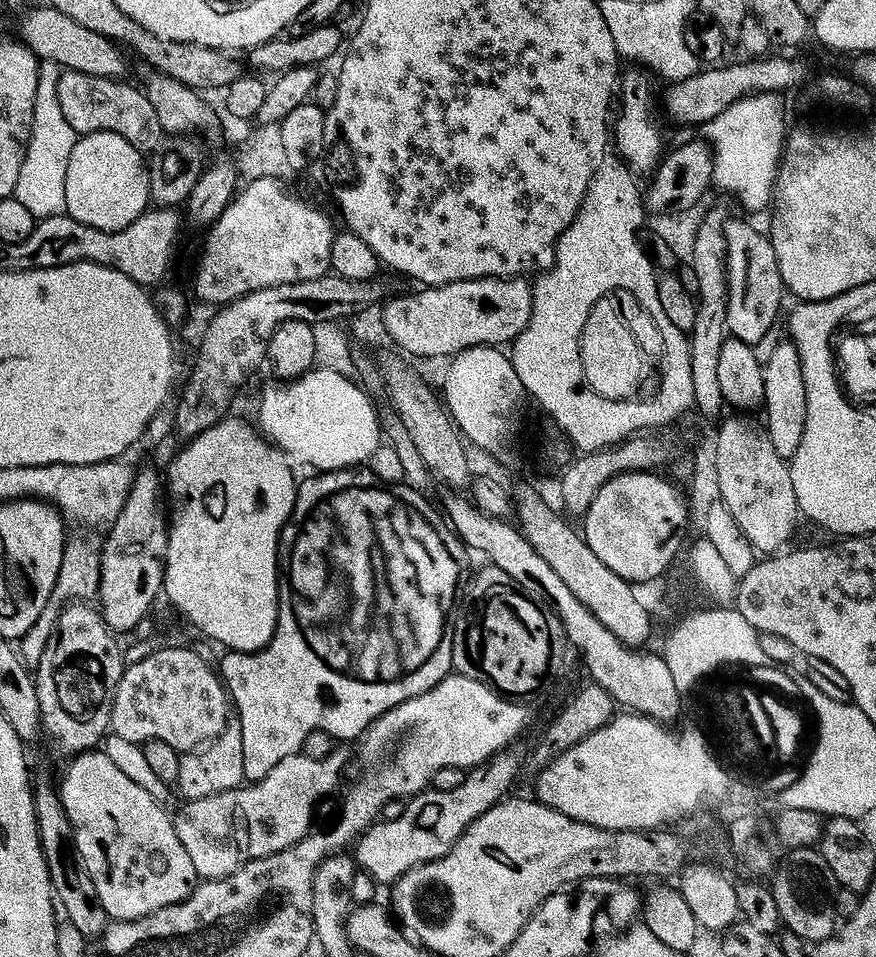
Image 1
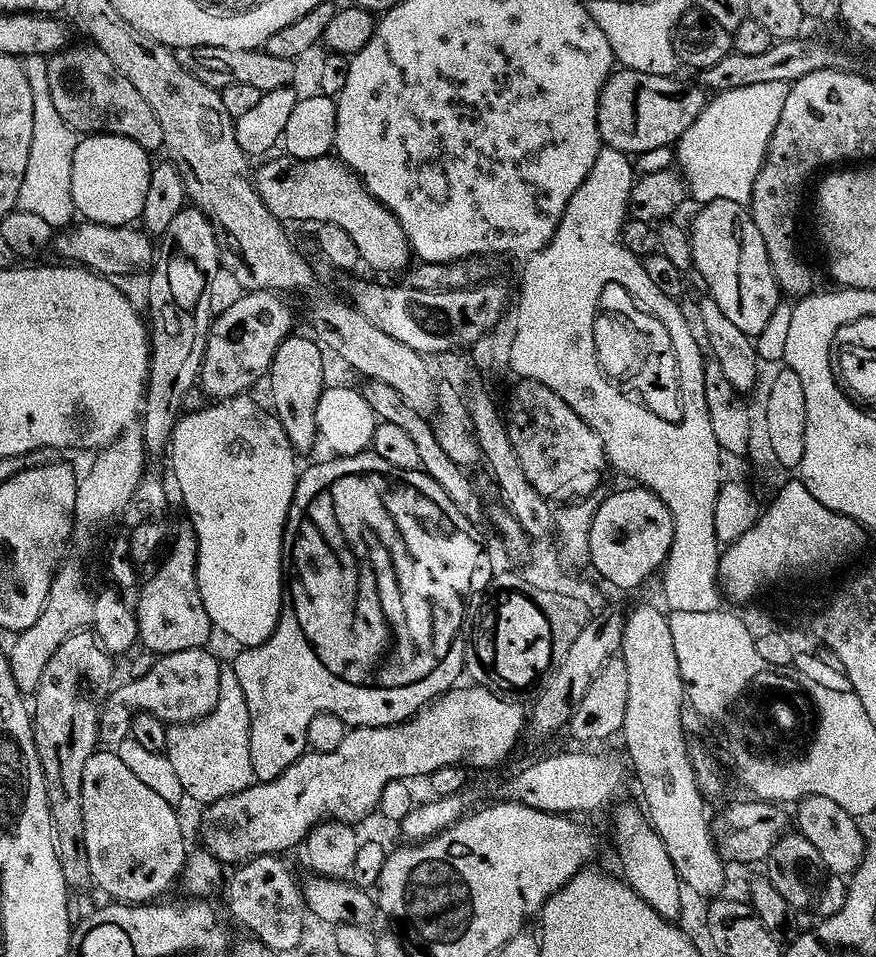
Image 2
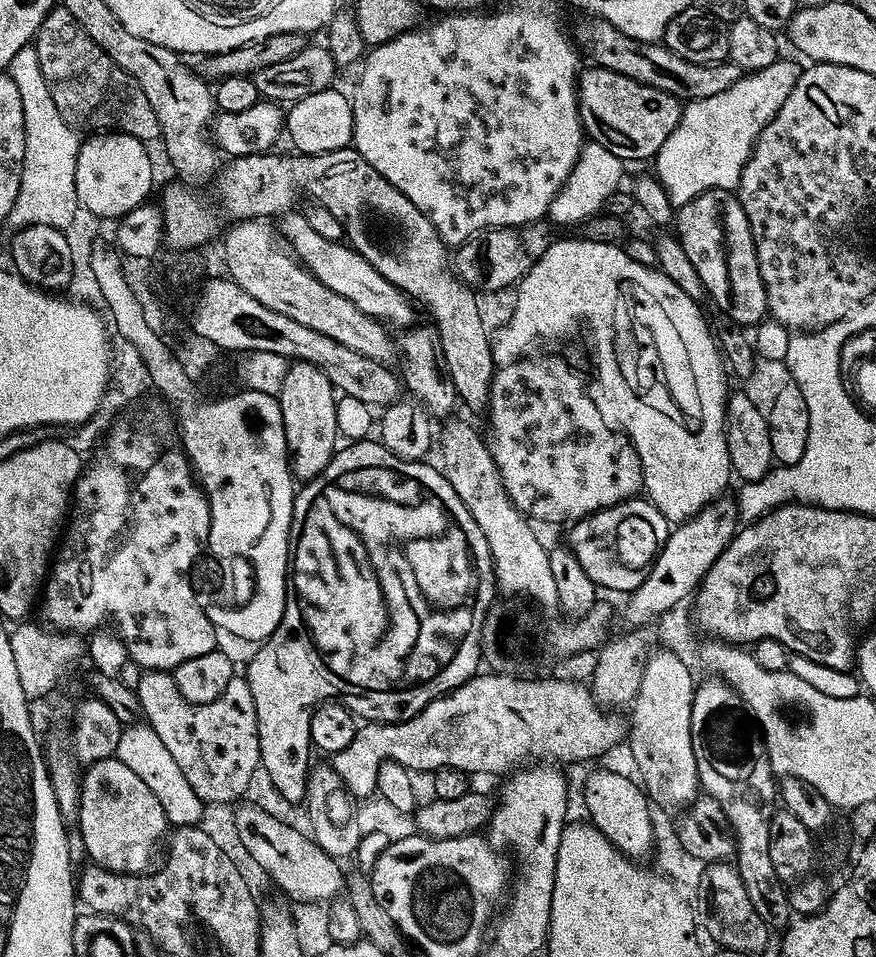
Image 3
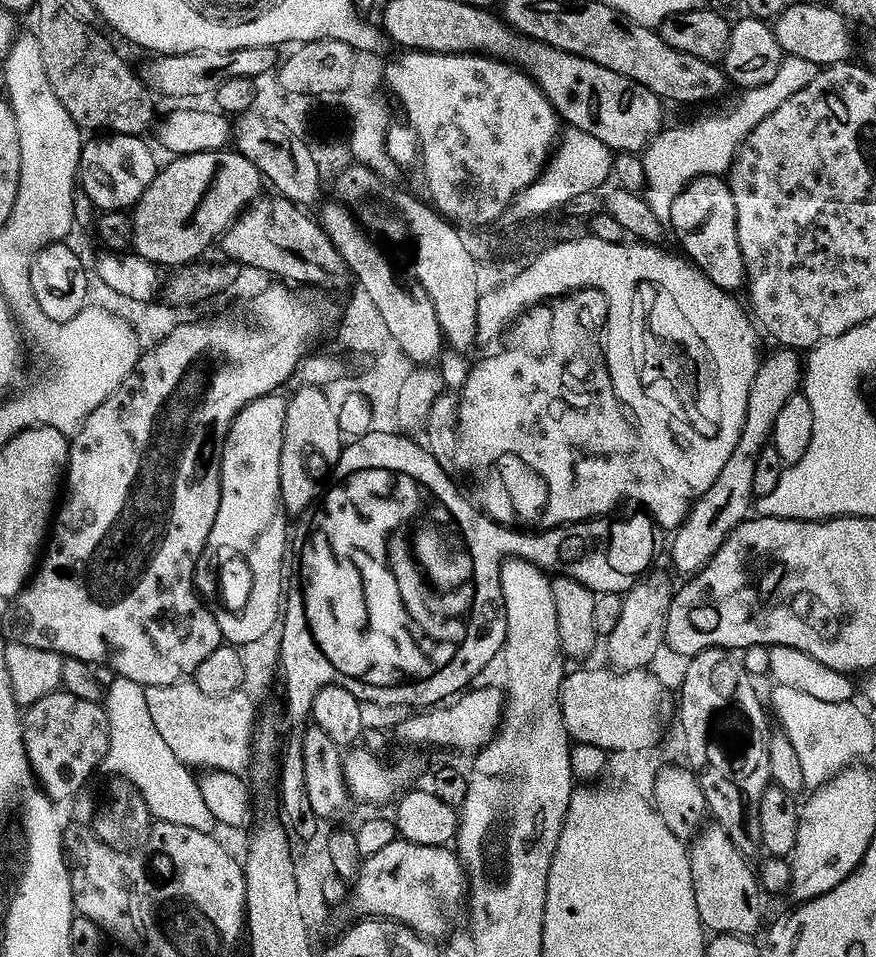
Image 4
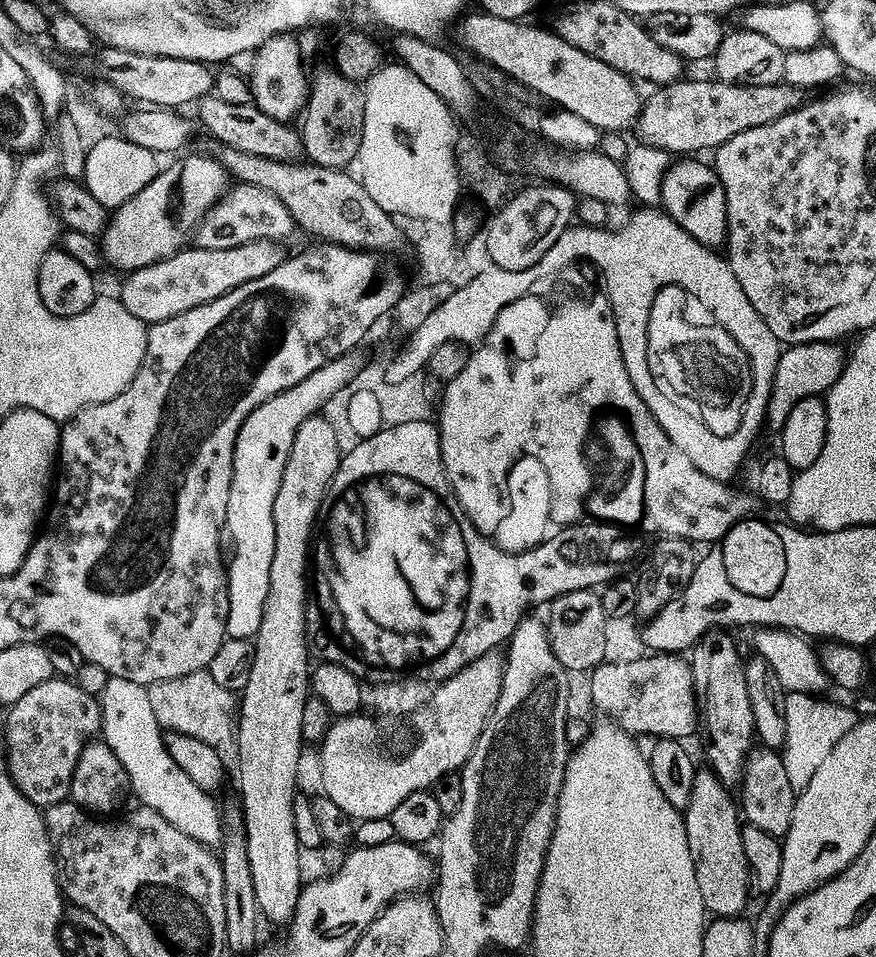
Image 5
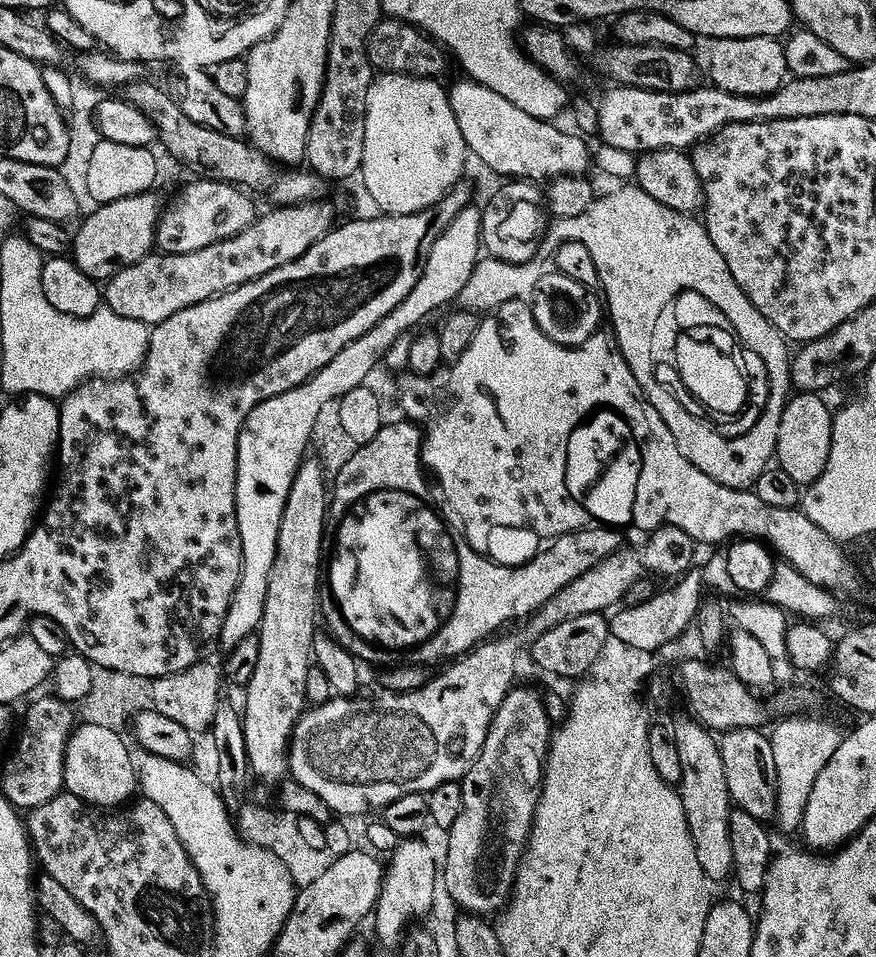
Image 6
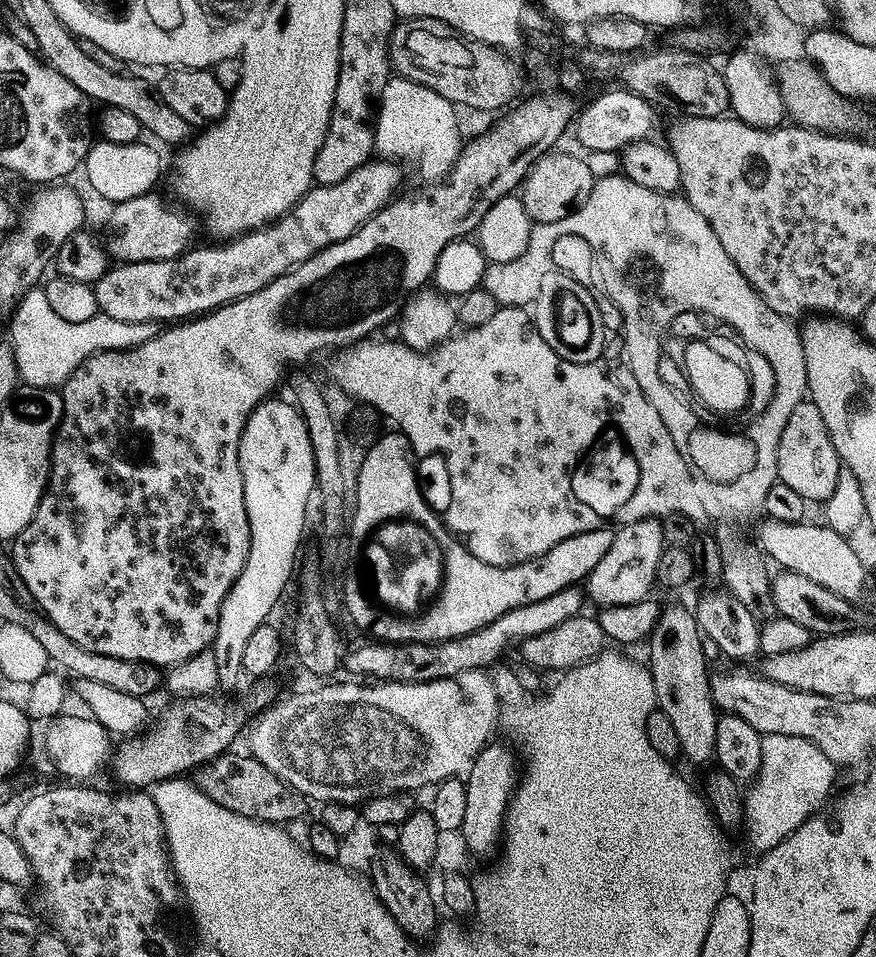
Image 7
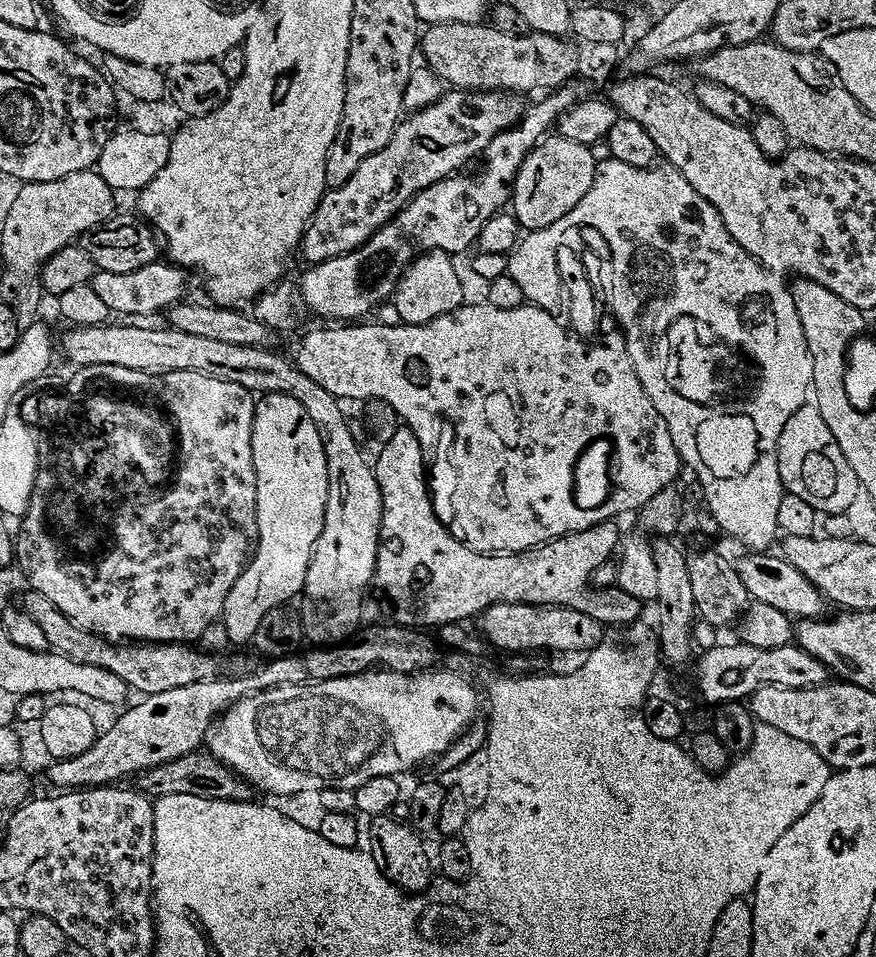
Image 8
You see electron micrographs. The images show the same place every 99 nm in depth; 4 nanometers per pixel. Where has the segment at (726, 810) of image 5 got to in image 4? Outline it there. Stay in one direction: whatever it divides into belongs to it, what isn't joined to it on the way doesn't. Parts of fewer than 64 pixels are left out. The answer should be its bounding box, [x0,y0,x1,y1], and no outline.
[688,826,762,936]

